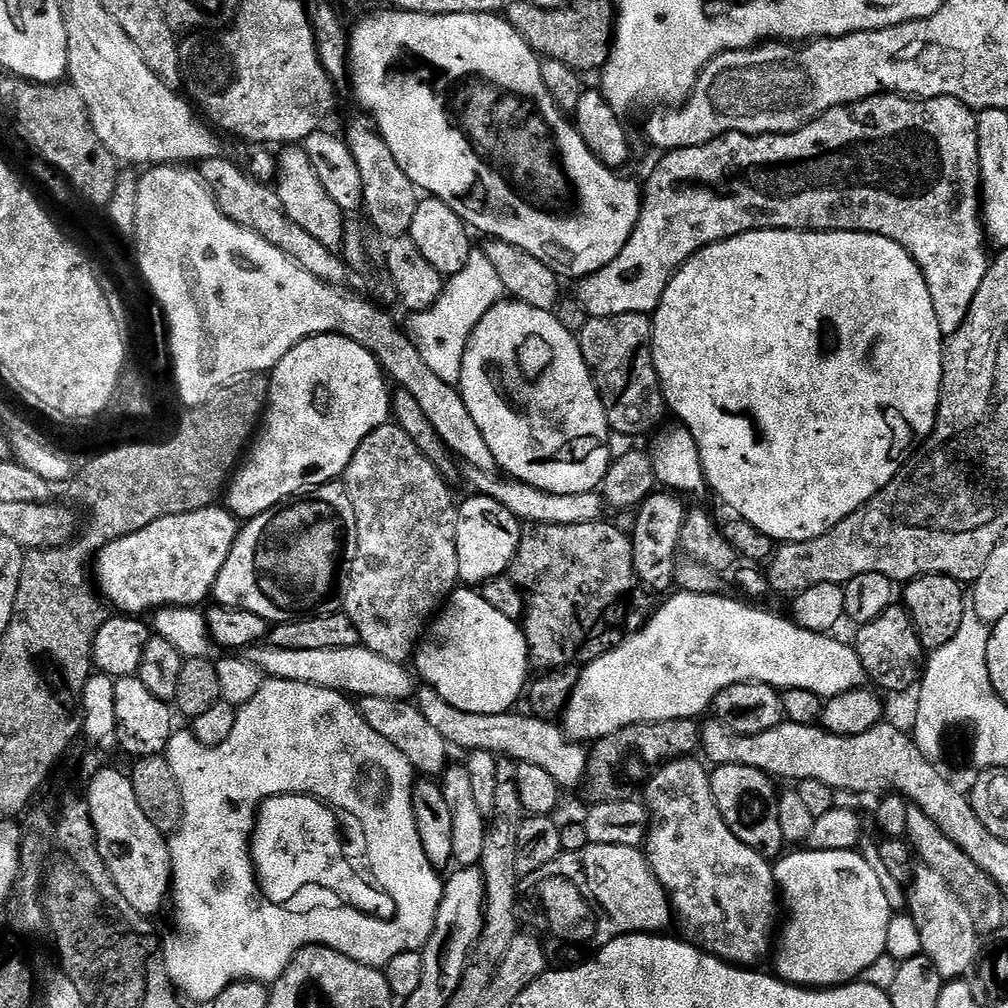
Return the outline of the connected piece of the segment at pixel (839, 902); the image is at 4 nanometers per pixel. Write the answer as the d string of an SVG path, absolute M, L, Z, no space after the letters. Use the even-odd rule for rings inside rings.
M792 850L775 861L774 871L776 887L782 893L783 907L784 904L788 907L788 921L784 929L778 932L778 943L774 948L774 972L781 980L795 982L801 988L834 988L863 977L867 967L873 966L880 956L885 955L887 927L894 915L892 904L888 901L890 892L883 888L859 851Z

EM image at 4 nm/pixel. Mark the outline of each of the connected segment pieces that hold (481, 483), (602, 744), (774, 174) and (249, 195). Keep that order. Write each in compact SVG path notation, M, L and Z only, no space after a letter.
M466 466L467 482L479 495L494 498L501 502L510 514L514 514L523 523L550 524L550 525L581 525L583 522L592 522L601 519L606 510L604 497L599 491L583 492L582 494L556 495L553 492L543 492L540 488L515 481L511 478L498 478L493 473L478 470L477 467Z
M678 718L626 726L595 741L588 752L588 772L584 775L582 785L582 793L584 792L585 798L588 799L587 803L604 804L617 795L616 775L619 774L628 752L640 752L641 758L652 764L651 766L667 764L670 760L683 760L699 749L700 729L701 725L695 719Z
M881 94L859 100L853 104L840 104L837 108L826 110L817 120L811 120L796 132L781 136L747 136L731 132L720 136L702 146L679 148L673 152L664 152L657 162L656 169L642 184L640 217L636 228L630 234L626 246L602 270L583 277L574 292L574 298L585 308L589 317L610 318L618 314L652 314L660 305L662 294L672 280L672 275L688 261L693 254L701 252L706 246L717 244L719 240L729 240L731 236L741 236L744 232L755 232L762 228L784 228L787 232L869 232L882 238L890 238L914 258L918 270L922 270L922 278L926 278L926 290L930 290L930 302L934 302L934 315L938 318L938 326L945 337L950 337L966 322L966 314L970 314L970 302L974 302L974 294L978 294L978 286L982 286L982 278L986 278L989 245L982 219L982 189L980 186L980 151L978 150L978 130L976 129L977 113L958 102L952 96L939 96L922 100L895 94Z
M215 156L214 159L203 161L199 165L200 179L212 191L212 198L222 210L222 214L226 214L226 218L230 218L238 226L249 228L254 234L266 238L270 246L278 246L282 254L298 262L298 266L302 266L306 274L314 274L318 282L344 286L350 269L343 255L335 249L322 246L322 242L315 241L310 234L306 234L306 230L302 230L302 226L298 226L298 222L290 222L290 214L286 214L282 198L275 187L269 186L265 181L255 180L243 167L240 168L231 164L224 156Z

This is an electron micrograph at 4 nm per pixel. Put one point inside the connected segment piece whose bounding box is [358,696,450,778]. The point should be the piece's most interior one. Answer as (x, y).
(402, 724)

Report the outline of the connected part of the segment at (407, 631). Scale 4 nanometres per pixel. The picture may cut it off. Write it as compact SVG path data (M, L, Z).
M389 422L383 424L378 430L374 430L358 446L354 458L350 458L350 466L342 477L344 488L350 498L350 506L354 506L354 522L356 523L356 552L352 555L350 567L347 569L348 577L342 580L342 597L344 604L342 610L354 622L354 626L360 635L360 644L363 647L374 650L374 654L382 654L382 658L390 658L390 662L398 662L407 665L413 659L414 653L430 623L430 621L439 613L442 605L448 597L456 591L460 575L458 574L458 550L456 549L456 510L457 501L452 501L452 492L449 481L440 475L435 466L414 446L410 434L406 430L399 428L396 423Z

